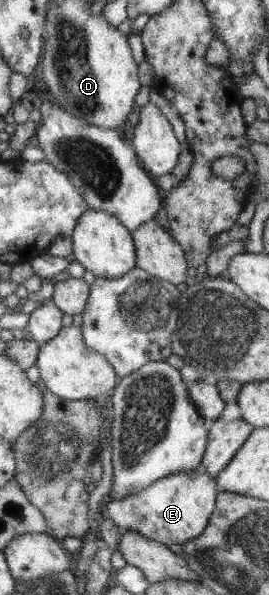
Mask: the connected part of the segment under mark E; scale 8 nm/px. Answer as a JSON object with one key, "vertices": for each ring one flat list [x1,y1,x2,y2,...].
{"vertices":[[198,467,198,469,180,471,180,473,172,473,169,477,162,477,149,487,132,493,129,497,106,498,102,503,101,517,111,518,117,524,117,527,121,529,121,533,132,531,162,544,173,542,182,545,203,533,215,509,218,492,216,481,203,467]]}

